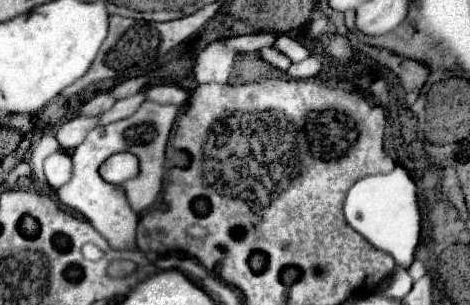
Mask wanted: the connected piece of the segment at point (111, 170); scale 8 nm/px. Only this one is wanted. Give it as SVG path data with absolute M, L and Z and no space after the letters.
M119 152L101 164L101 176L107 182L123 184L139 174L139 160L131 152Z

